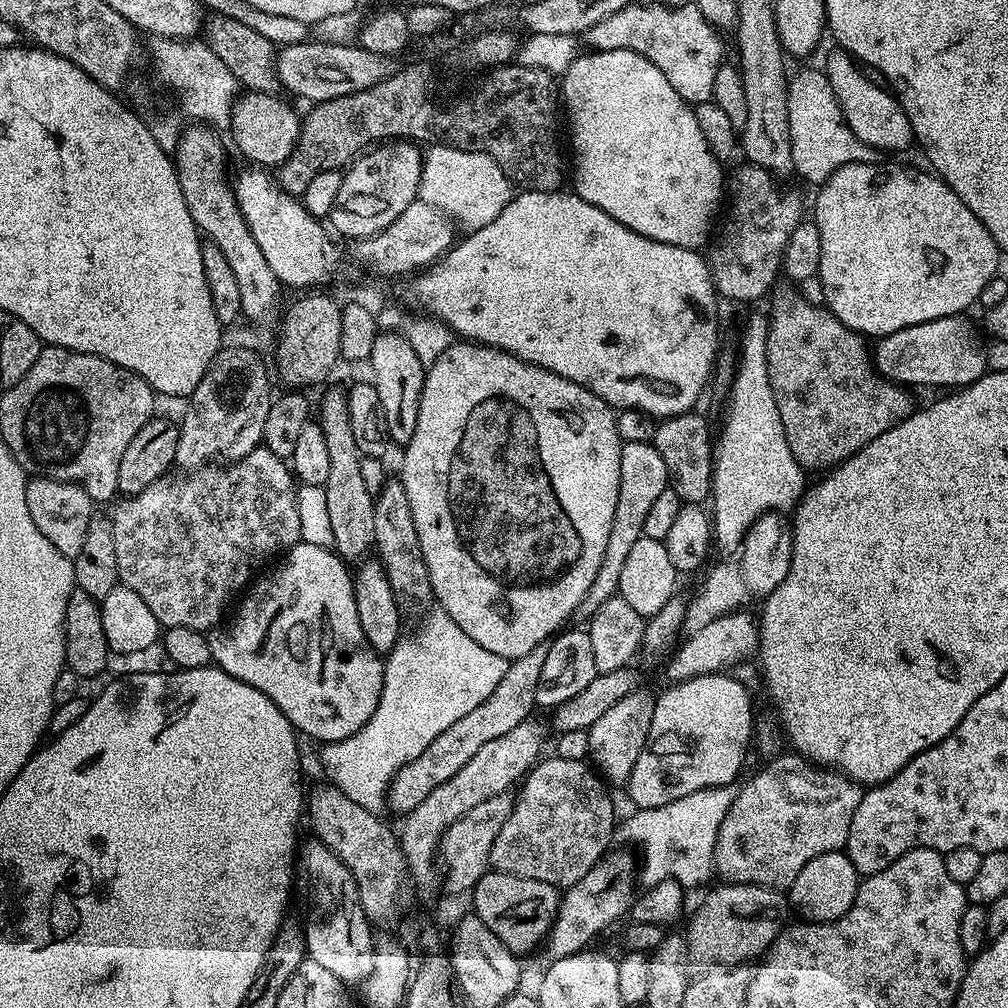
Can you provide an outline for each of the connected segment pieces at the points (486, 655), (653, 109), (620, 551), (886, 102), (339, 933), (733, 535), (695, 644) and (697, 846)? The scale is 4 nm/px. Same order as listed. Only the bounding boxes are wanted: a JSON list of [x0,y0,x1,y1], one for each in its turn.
[[320,610,509,814],[562,50,726,249],[578,442,668,618],[822,50,914,154],[294,838,374,986],[710,314,806,554],[664,610,760,684],[618,783,739,890]]

